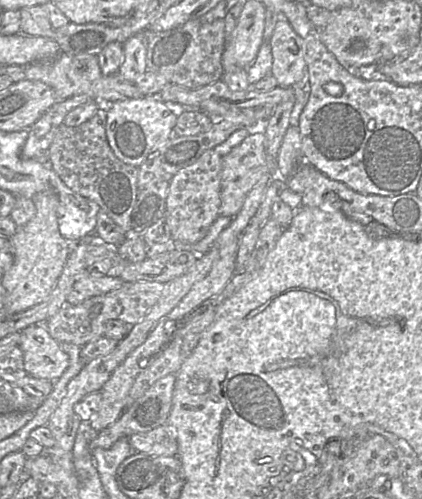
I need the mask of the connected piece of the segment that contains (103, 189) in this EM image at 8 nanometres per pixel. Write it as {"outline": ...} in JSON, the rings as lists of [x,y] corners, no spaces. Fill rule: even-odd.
{"outline":[[[98,109],[92,118],[79,126],[69,127],[62,124],[48,150],[48,165],[71,190],[97,203],[126,232],[127,238],[134,235],[131,229],[131,215],[139,192],[138,168],[118,159],[109,146],[106,137],[107,112],[104,109]]]}

